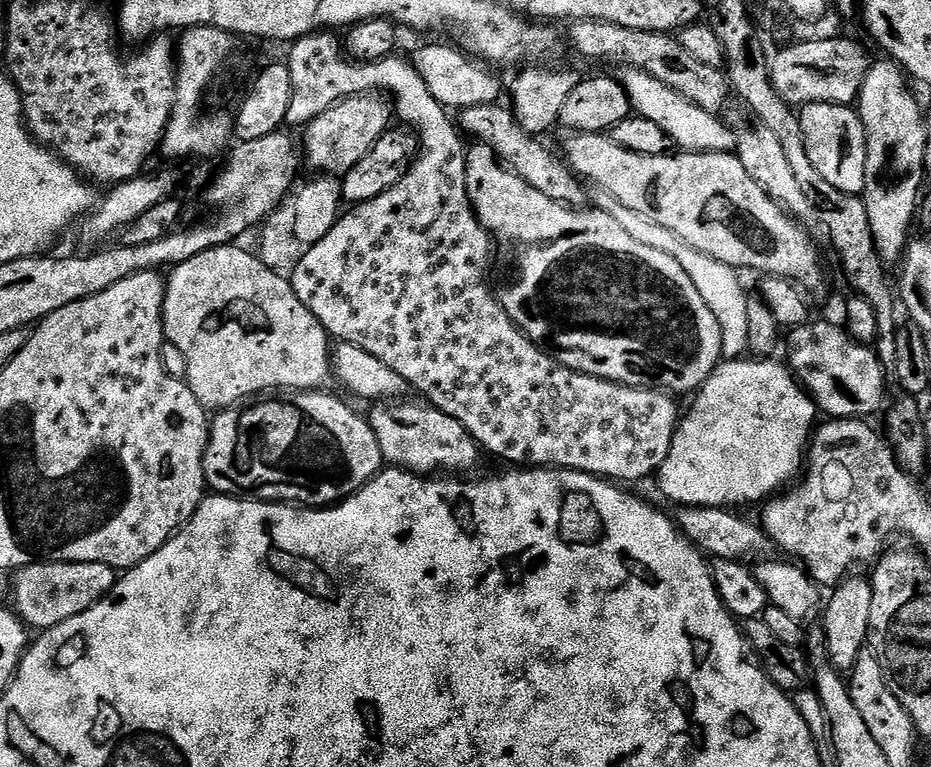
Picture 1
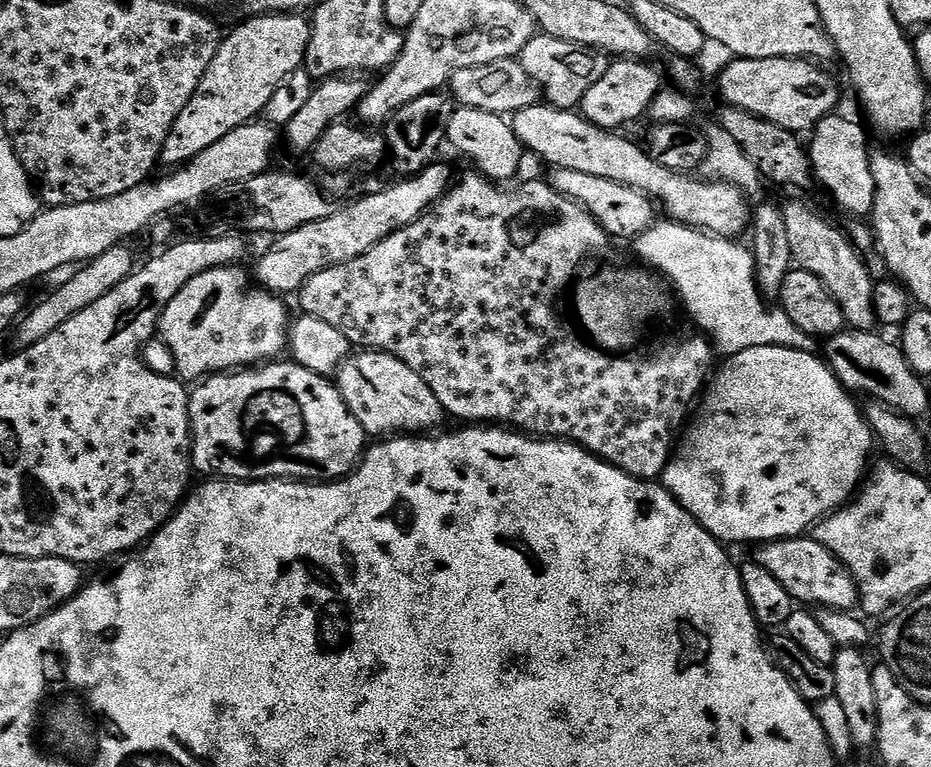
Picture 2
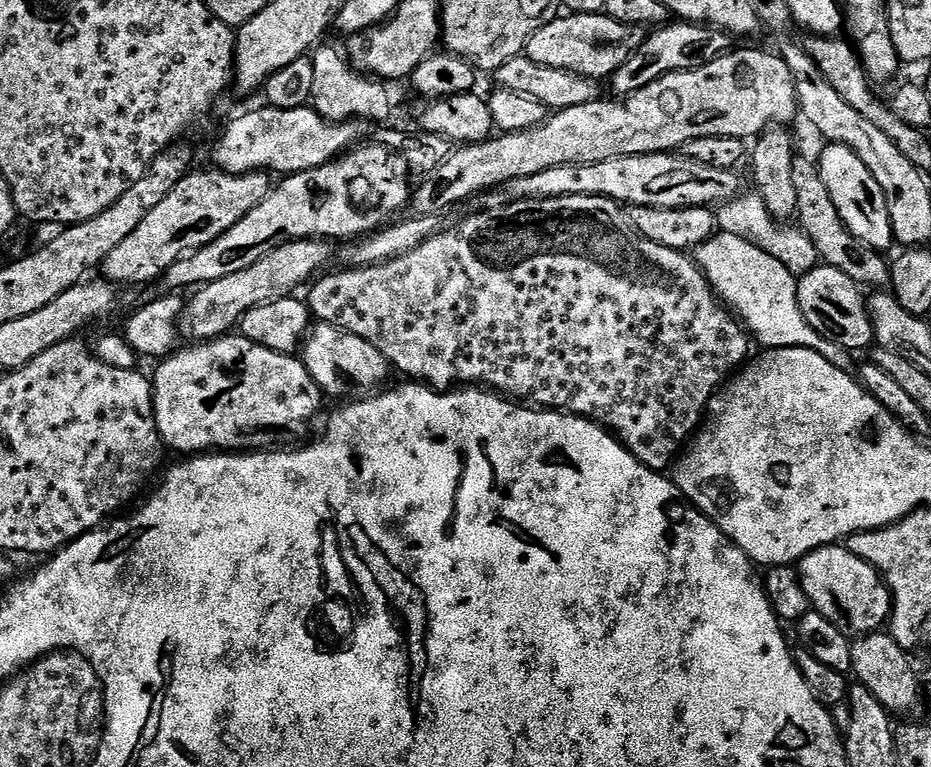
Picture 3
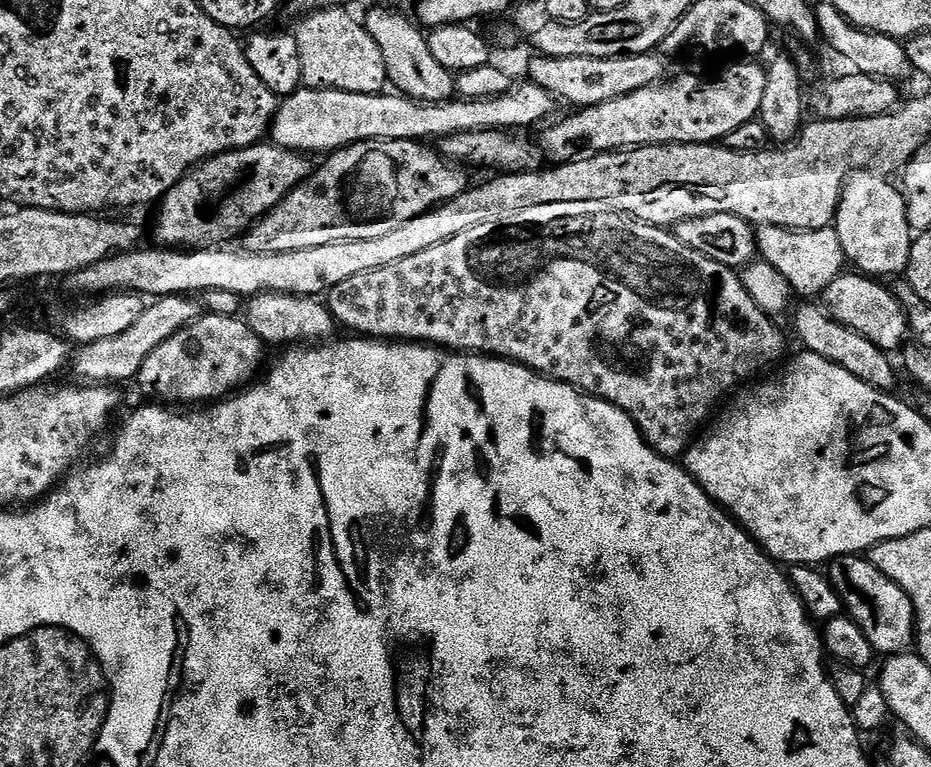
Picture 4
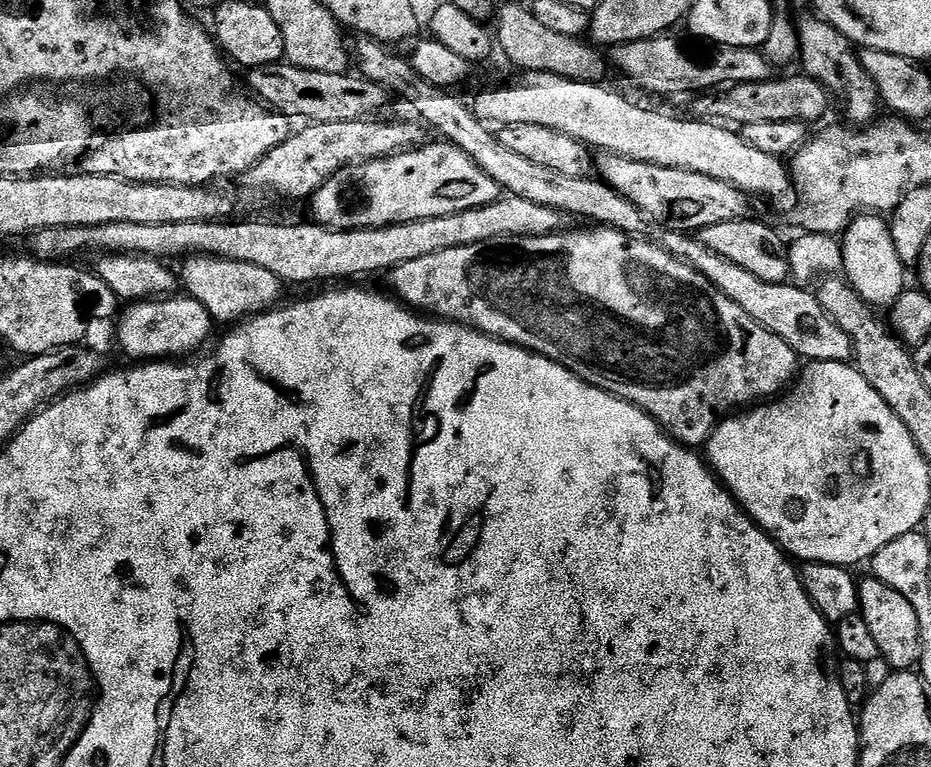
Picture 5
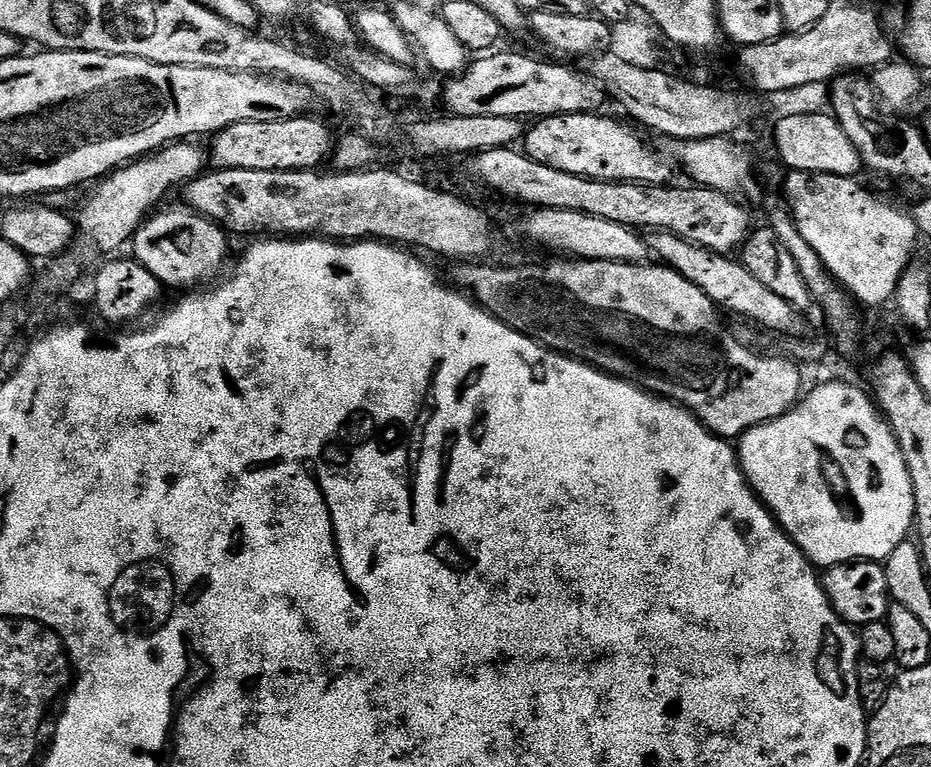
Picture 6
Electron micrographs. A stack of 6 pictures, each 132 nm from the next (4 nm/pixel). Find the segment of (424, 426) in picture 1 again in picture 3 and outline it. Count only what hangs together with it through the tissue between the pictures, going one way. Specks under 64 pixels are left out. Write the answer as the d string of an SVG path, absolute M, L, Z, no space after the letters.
M317 323L309 331L302 345L302 359L321 392L329 397L344 396L347 392L352 398L367 397L373 390L384 386L379 384L386 383L390 373L389 360L382 350L378 350L366 338L335 328L333 324Z

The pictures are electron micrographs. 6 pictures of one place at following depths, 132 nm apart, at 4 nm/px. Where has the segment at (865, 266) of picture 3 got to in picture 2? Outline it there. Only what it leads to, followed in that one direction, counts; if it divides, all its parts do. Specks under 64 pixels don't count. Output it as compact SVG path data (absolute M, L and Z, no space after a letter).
M721 107L718 124L726 130L745 151L745 156L754 162L765 181L773 180L776 184L785 184L788 188L808 188L814 184L812 157L797 133L782 130L774 122L766 122L741 108Z

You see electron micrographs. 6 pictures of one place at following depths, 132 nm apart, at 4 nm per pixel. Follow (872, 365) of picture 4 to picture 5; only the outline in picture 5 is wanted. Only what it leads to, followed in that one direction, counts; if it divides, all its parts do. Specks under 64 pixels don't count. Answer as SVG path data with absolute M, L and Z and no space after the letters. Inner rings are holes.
M667 230L659 233L658 243L670 254L674 254L682 262L686 262L694 270L698 270L708 279L715 288L722 290L730 302L738 302L754 322L766 326L770 334L778 334L786 346L796 351L797 357L805 361L821 360L822 362L849 363L853 359L852 343L846 334L846 330L838 327L834 321L822 310L820 300L815 291L801 286L795 282L783 284L767 284L762 278L754 278L750 270L742 270L735 262L726 262L718 254L706 250L702 242L692 234L682 232L670 232ZM809 291L809 292L807 292Z

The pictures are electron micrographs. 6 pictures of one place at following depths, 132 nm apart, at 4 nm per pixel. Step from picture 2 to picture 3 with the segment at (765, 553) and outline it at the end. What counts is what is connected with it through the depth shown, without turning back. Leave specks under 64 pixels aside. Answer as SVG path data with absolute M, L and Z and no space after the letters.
M843 543L827 544L806 554L798 562L798 571L811 611L830 618L848 637L868 636L889 623L893 599L883 576Z

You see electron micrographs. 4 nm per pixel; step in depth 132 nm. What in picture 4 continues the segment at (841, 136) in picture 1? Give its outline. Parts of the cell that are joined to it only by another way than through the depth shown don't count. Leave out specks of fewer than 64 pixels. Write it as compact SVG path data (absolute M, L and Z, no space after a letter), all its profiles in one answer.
M871 170L854 172L849 176L848 181L840 189L840 204L836 207L836 218L834 227L841 240L844 259L849 265L853 264L853 269L859 270L869 278L896 278L901 274L907 273L908 259L914 233L908 225L906 218L906 202L904 193L899 187L891 184L891 179L885 178L881 173Z

